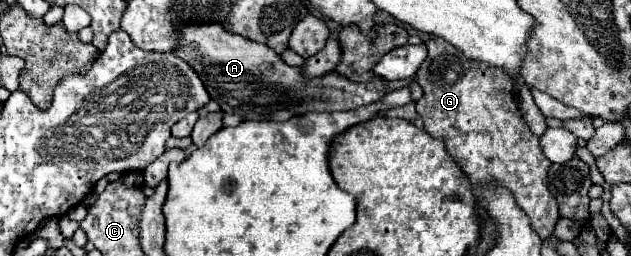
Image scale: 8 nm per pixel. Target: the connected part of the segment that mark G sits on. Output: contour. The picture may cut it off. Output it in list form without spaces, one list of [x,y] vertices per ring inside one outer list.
[[[438,37],[426,41],[426,45],[428,57],[416,73],[416,81],[424,89],[424,97],[416,101],[416,111],[424,121],[424,129],[432,137],[444,139],[448,153],[468,175],[476,199],[480,197],[478,189],[482,183],[504,183],[514,193],[518,207],[530,217],[532,229],[540,239],[548,239],[560,217],[556,199],[546,185],[550,161],[540,149],[540,139],[522,119],[512,79],[506,71],[466,59],[462,51]]]

